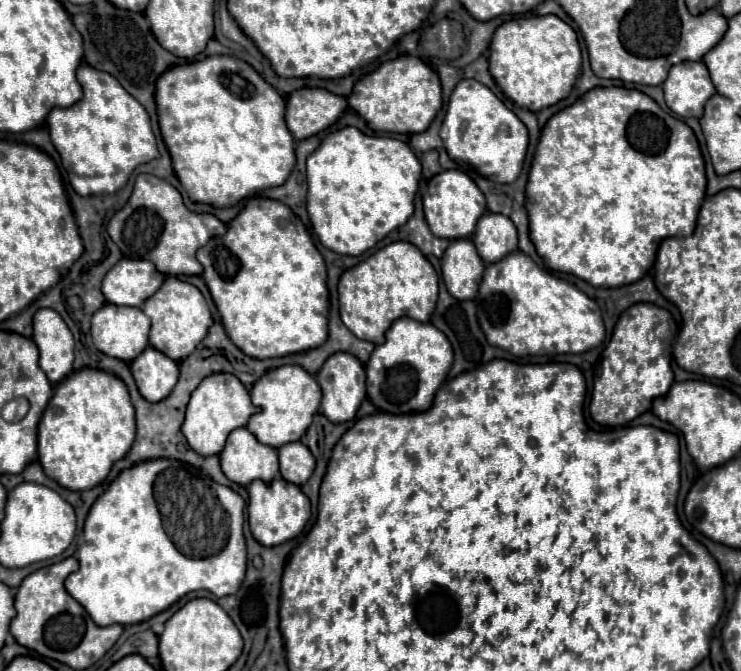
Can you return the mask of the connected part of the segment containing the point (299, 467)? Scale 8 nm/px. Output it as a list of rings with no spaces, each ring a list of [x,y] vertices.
[[[301,441],[287,443],[287,445],[279,447],[277,451],[279,451],[281,477],[289,483],[303,485],[315,469],[315,459],[313,459],[311,451]]]

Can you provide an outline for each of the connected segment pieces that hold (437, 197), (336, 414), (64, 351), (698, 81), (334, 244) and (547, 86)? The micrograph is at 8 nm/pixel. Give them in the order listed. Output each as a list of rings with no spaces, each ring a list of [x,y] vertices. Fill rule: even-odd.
[[[451,169],[431,177],[427,185],[427,193],[423,195],[423,209],[425,209],[427,225],[431,227],[433,235],[443,239],[469,239],[475,233],[475,225],[479,217],[487,211],[487,203],[481,189],[473,183],[469,175]]]
[[[331,355],[317,373],[317,381],[323,391],[321,413],[331,423],[351,421],[367,397],[365,393],[365,369],[355,355]]]
[[[39,309],[33,319],[33,341],[39,347],[39,365],[47,379],[57,385],[73,371],[75,341],[61,315],[51,309]]]
[[[701,61],[679,63],[671,67],[667,81],[663,83],[665,103],[679,117],[703,117],[703,107],[709,97],[715,95],[709,71]]]
[[[355,127],[329,133],[307,157],[307,211],[321,245],[339,255],[361,255],[413,215],[421,163],[411,147],[391,137],[369,137]]]
[[[557,15],[519,17],[505,21],[489,47],[489,73],[495,83],[519,107],[539,113],[565,99],[581,71],[581,47],[577,33]]]

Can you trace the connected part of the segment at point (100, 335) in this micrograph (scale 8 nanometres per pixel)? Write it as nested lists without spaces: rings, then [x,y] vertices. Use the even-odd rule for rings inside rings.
[[[105,303],[91,319],[90,334],[93,345],[101,353],[131,363],[149,347],[149,327],[151,321],[139,307],[115,307],[111,303]]]

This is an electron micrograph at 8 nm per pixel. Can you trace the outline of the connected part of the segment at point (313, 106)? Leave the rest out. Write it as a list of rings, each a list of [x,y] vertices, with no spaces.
[[[299,89],[287,97],[287,127],[295,139],[307,139],[333,125],[347,109],[347,99],[325,89]]]

